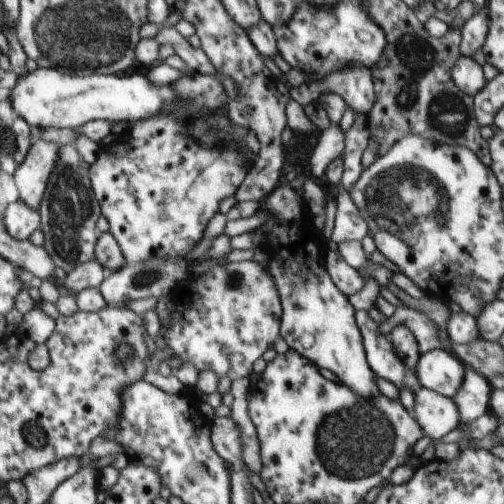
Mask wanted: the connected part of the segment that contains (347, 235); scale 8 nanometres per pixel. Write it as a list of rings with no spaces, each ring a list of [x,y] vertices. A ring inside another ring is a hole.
[[[340,188],[336,197],[338,209],[331,240],[336,244],[344,241],[361,241],[369,234],[369,226],[362,218],[348,191]]]

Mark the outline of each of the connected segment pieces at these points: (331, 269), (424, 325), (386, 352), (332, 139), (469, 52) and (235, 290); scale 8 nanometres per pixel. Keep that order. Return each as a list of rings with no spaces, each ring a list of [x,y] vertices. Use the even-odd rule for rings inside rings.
[[[331,249],[327,251],[326,270],[332,282],[348,297],[356,294],[365,284],[363,276],[352,268],[340,255]]]
[[[404,305],[396,308],[394,322],[399,325],[406,325],[414,333],[421,354],[441,348],[442,342],[438,337],[439,328],[426,314]]]
[[[362,309],[355,311],[355,321],[363,336],[366,356],[370,368],[378,377],[392,382],[399,389],[417,392],[421,389],[415,368],[408,368],[395,353],[393,344],[381,334],[378,324]]]
[[[331,124],[326,130],[318,132],[318,140],[310,158],[308,174],[322,182],[330,161],[338,158],[344,151],[345,132],[338,124]]]
[[[483,7],[481,13],[472,15],[461,26],[460,56],[472,57],[478,50],[482,49],[486,42],[488,31],[489,18],[486,13],[486,7]]]
[[[252,261],[220,264],[205,274],[194,277],[194,274],[182,281],[169,294],[175,304],[172,316],[172,328],[161,328],[157,341],[160,346],[169,346],[175,355],[180,356],[182,363],[191,362],[200,371],[213,370],[219,378],[229,376],[240,380],[252,374],[252,365],[262,357],[270,344],[280,336],[279,328],[283,308],[275,280],[265,269],[265,264]]]

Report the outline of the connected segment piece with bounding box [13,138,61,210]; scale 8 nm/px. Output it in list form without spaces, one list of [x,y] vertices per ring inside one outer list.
[[[38,139],[25,156],[24,164],[13,174],[20,199],[33,209],[39,210],[60,149],[58,143]]]

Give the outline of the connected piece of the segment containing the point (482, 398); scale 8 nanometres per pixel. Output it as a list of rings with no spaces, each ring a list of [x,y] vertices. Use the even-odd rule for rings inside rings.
[[[472,367],[467,368],[459,391],[453,396],[461,423],[468,423],[489,412],[492,386]]]

